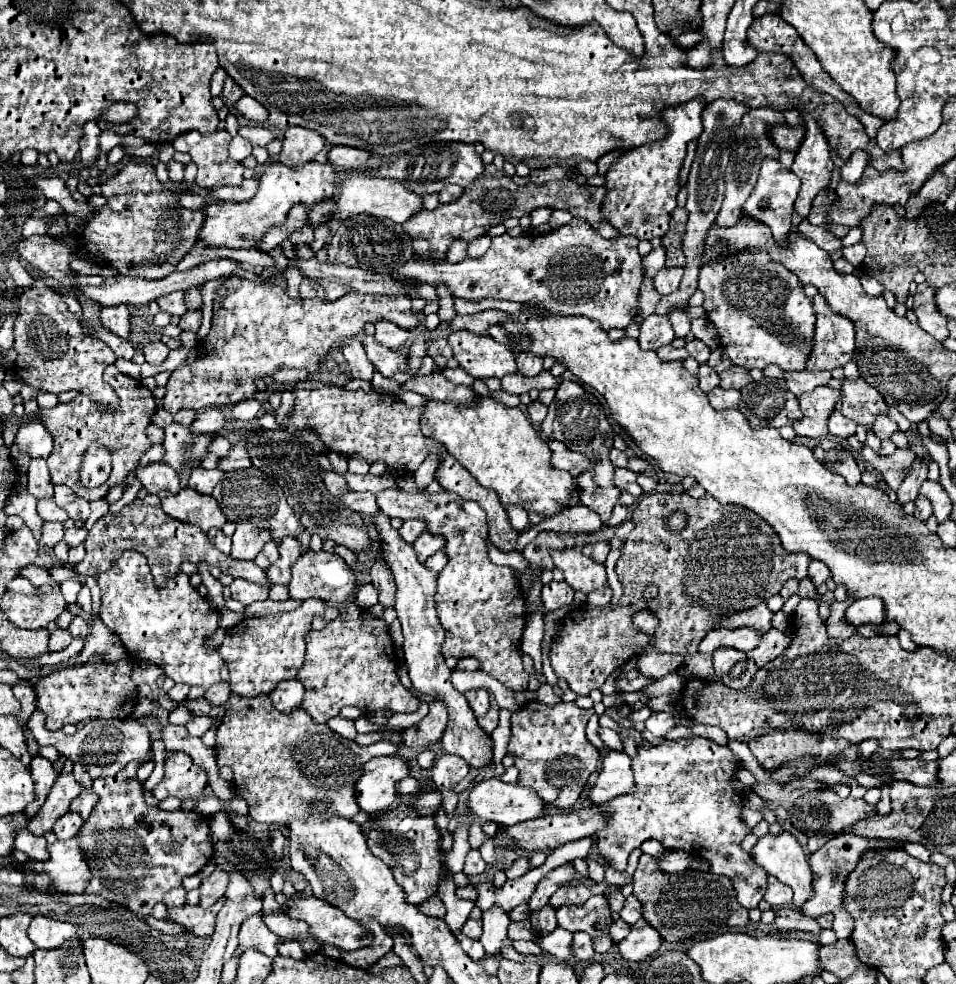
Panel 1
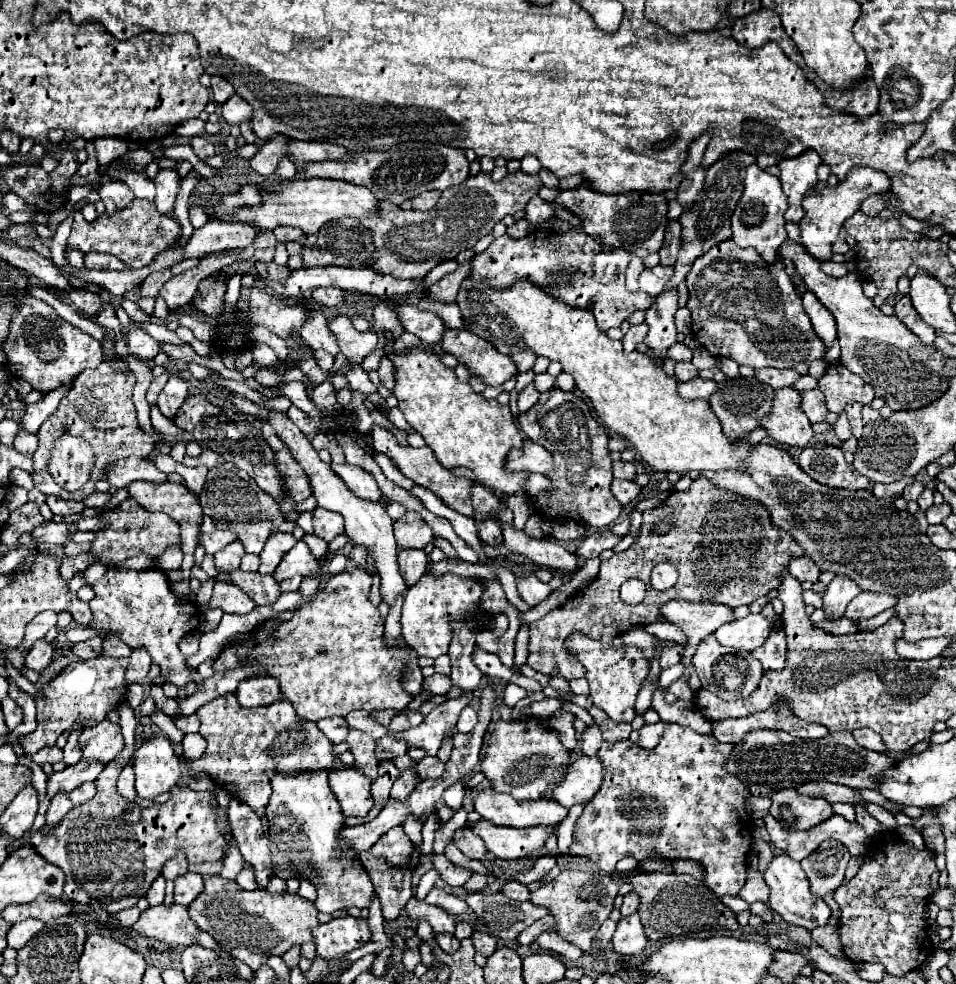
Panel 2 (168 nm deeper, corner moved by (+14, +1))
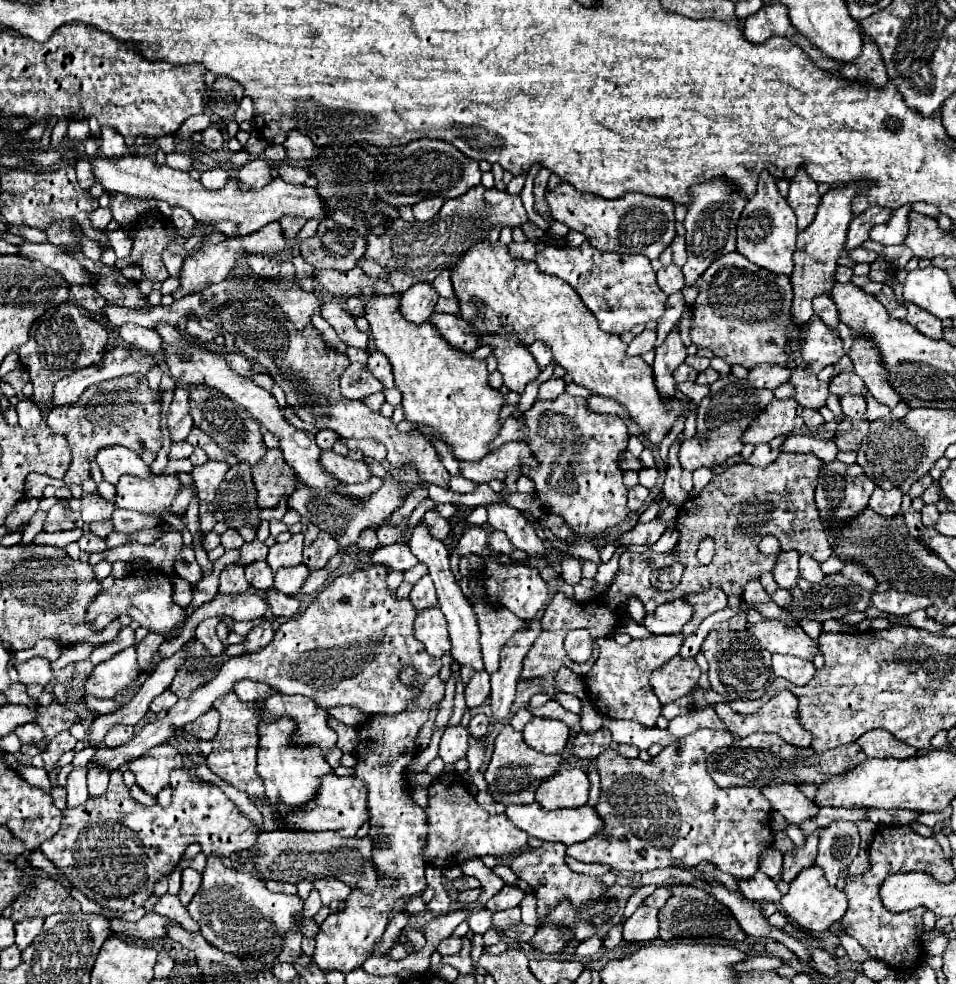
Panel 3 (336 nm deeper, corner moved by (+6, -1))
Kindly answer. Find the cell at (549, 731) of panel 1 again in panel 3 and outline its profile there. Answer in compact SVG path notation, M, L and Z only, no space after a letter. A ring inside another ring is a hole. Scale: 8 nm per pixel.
M506 724L494 740L494 754L484 778L496 802L502 802L504 806L532 804L536 800L536 788L540 786L540 782L550 778L560 768L560 764L562 764L562 756L546 756L542 752L536 752L524 742L522 732L516 732L512 726Z

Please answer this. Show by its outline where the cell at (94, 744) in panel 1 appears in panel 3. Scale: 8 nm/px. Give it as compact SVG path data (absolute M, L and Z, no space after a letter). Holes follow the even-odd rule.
M112 726L104 738L104 746L106 748L116 748L116 746L122 746L126 742L130 742L134 736L134 726Z

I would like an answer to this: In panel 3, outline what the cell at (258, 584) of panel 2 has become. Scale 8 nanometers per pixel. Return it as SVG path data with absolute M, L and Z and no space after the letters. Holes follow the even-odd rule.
M276 588L266 590L266 602L268 602L272 614L280 616L280 618L292 618L294 614L298 614L298 608L300 608L300 602L296 596L280 594Z

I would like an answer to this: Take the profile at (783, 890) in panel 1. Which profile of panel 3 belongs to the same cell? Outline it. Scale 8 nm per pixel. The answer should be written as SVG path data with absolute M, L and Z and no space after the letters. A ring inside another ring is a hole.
M756 872L752 878L738 882L744 898L752 902L778 902L780 900L780 890L776 888L776 882L768 878L764 872Z

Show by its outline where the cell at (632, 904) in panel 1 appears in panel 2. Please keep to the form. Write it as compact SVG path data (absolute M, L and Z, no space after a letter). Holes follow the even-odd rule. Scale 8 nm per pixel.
M630 892L624 896L624 904L622 904L622 916L628 916L628 914L634 914L638 910L638 904L640 904L640 896L636 892Z

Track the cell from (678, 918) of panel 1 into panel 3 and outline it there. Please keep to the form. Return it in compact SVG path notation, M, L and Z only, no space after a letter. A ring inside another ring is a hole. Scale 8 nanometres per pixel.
M686 884L670 886L670 892L672 896L666 900L666 904L658 912L660 938L664 942L670 942L674 938L696 938L696 936L720 936L734 942L746 938L744 930L740 928L732 912L724 904L716 902L710 892L698 886L686 886Z

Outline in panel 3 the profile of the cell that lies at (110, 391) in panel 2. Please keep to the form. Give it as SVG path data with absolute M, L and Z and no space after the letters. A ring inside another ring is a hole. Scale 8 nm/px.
M128 374L90 386L76 404L54 408L48 418L48 426L64 434L72 446L70 470L64 476L66 488L82 484L90 478L90 464L104 446L124 446L138 454L158 452L162 446L160 432L160 408L154 404L154 394L148 388L144 374Z

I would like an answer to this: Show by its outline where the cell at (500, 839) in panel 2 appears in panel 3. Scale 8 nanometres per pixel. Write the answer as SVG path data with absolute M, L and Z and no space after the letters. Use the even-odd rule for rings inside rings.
M440 776L428 788L428 842L424 846L424 860L436 868L460 866L468 858L480 858L486 854L508 856L520 854L528 846L528 836L522 830L516 830L504 814L484 812L474 796L468 792L468 786L460 776Z

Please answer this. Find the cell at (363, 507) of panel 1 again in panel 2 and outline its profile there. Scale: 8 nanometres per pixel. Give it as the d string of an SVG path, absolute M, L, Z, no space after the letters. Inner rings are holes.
M322 508L314 510L314 534L326 542L334 540L344 533L344 522L334 512L324 512Z

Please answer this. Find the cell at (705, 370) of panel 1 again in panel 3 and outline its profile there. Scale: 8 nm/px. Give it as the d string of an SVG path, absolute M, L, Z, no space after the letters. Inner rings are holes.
M680 364L680 366L674 370L674 378L676 378L676 382L696 380L696 376L698 376L698 372L692 370L692 366L688 366L688 364Z

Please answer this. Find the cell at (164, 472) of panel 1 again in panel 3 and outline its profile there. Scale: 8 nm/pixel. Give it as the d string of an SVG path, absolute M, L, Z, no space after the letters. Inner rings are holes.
M124 446L102 448L96 456L96 462L104 474L104 480L110 484L116 484L120 480L120 476L124 476L124 474L132 474L138 478L154 476L150 466L144 464L144 460L136 452L132 452Z

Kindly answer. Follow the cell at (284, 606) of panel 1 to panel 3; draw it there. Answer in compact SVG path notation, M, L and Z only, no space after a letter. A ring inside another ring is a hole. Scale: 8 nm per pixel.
M318 570L318 572L314 572L314 574L310 574L310 578L306 580L306 584L302 586L302 590L300 590L300 594L312 594L312 592L316 592L318 588L322 588L322 584L326 582L326 578L328 578L328 574L326 574L326 570Z

